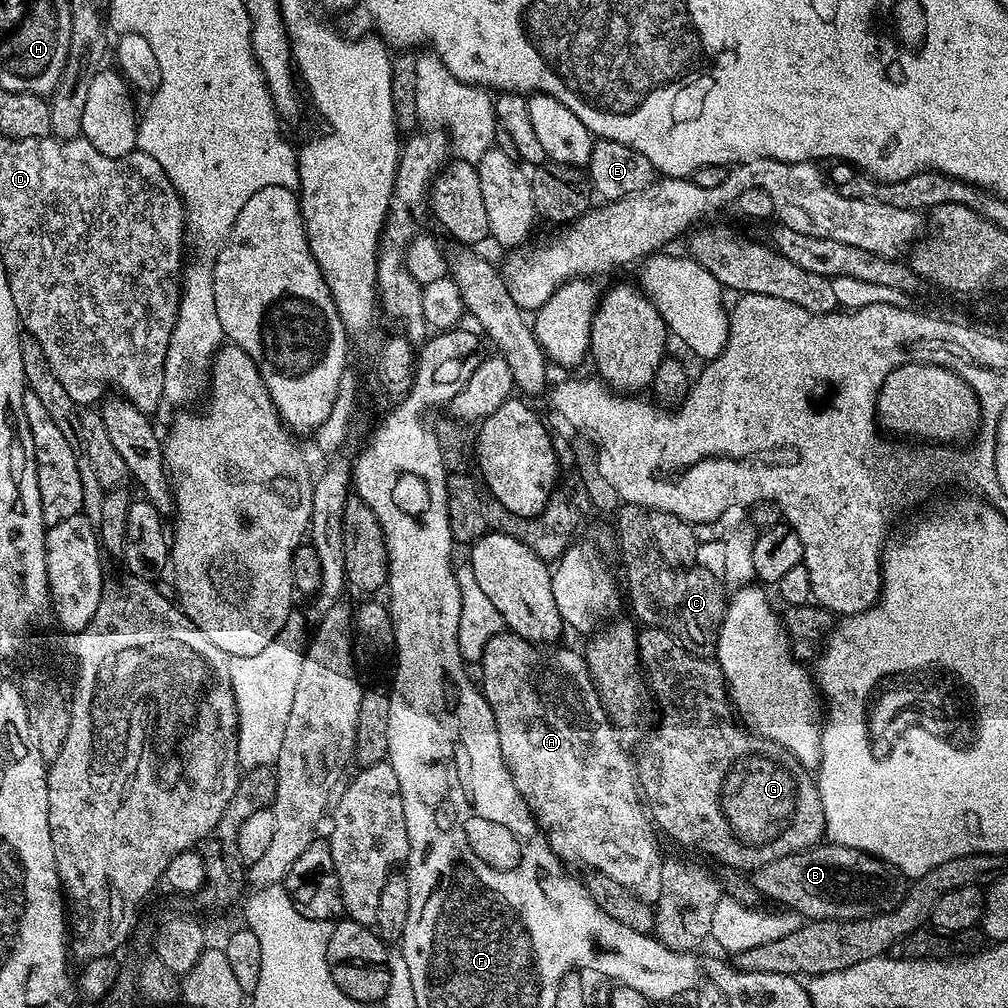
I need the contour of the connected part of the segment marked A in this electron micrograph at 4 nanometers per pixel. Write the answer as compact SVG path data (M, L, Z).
M504 630L501 631L499 636L495 636L494 639L490 641L490 643L486 646L486 650L484 651L484 655L482 659L479 661L478 667L480 667L480 672L484 675L484 684L482 680L482 691L484 697L486 698L486 702L489 706L494 710L494 722L496 723L496 729L498 730L498 746L502 750L502 758L504 759L504 767L510 770L510 778L514 782L514 786L516 787L516 792L518 794L522 794L522 798L526 802L526 806L532 812L532 817L536 820L536 825L540 827L541 832L544 833L545 836L548 837L548 844L554 850L554 854L559 856L561 861L569 862L568 860L585 860L588 864L593 864L595 871L602 875L605 875L609 878L614 879L614 881L618 882L618 885L624 886L625 890L631 892L638 899L654 902L658 898L659 891L661 889L661 881L662 874L656 871L656 865L653 863L656 860L656 854L660 850L662 850L661 845L656 842L657 833L654 831L654 825L646 811L645 805L642 803L641 797L638 795L638 772L634 767L633 761L632 764L628 761L628 756L624 753L623 748L620 746L619 740L616 738L618 735L617 729L614 727L611 720L608 718L608 711L604 709L604 703L600 700L600 695L598 694L598 690L596 689L596 683L592 680L591 674L588 672L588 661L585 659L583 655L580 656L576 652L571 652L568 648L560 648L561 646L552 646L545 650L543 647L532 644L528 640L523 640L521 636L513 636L511 632Z

